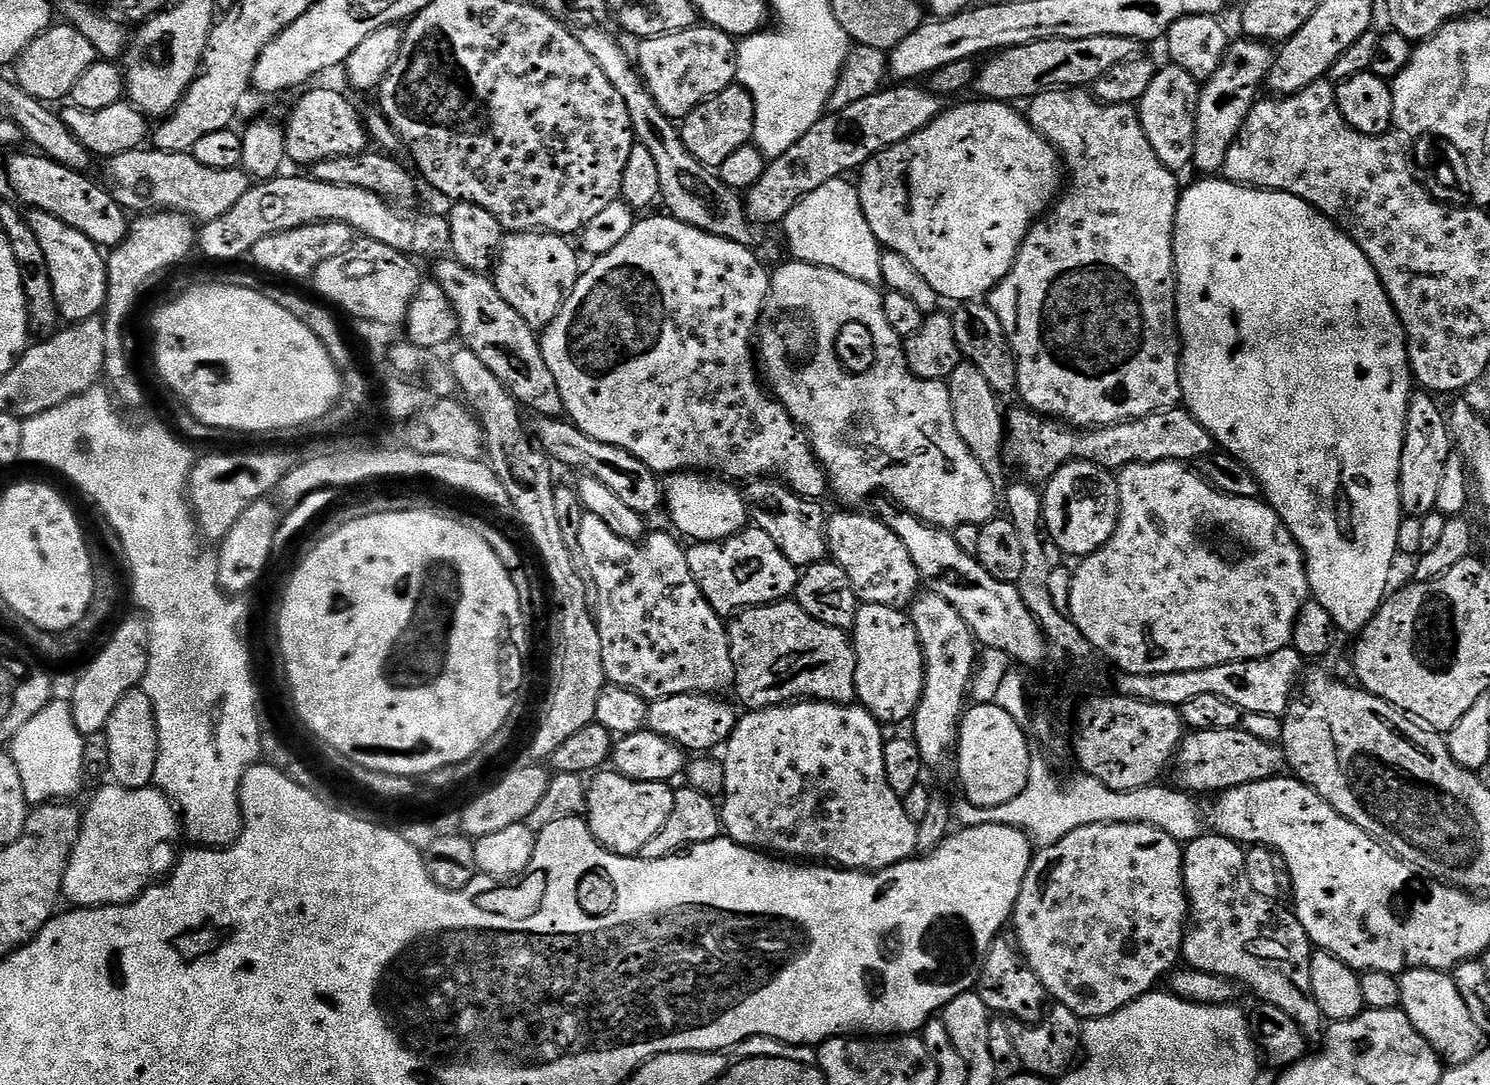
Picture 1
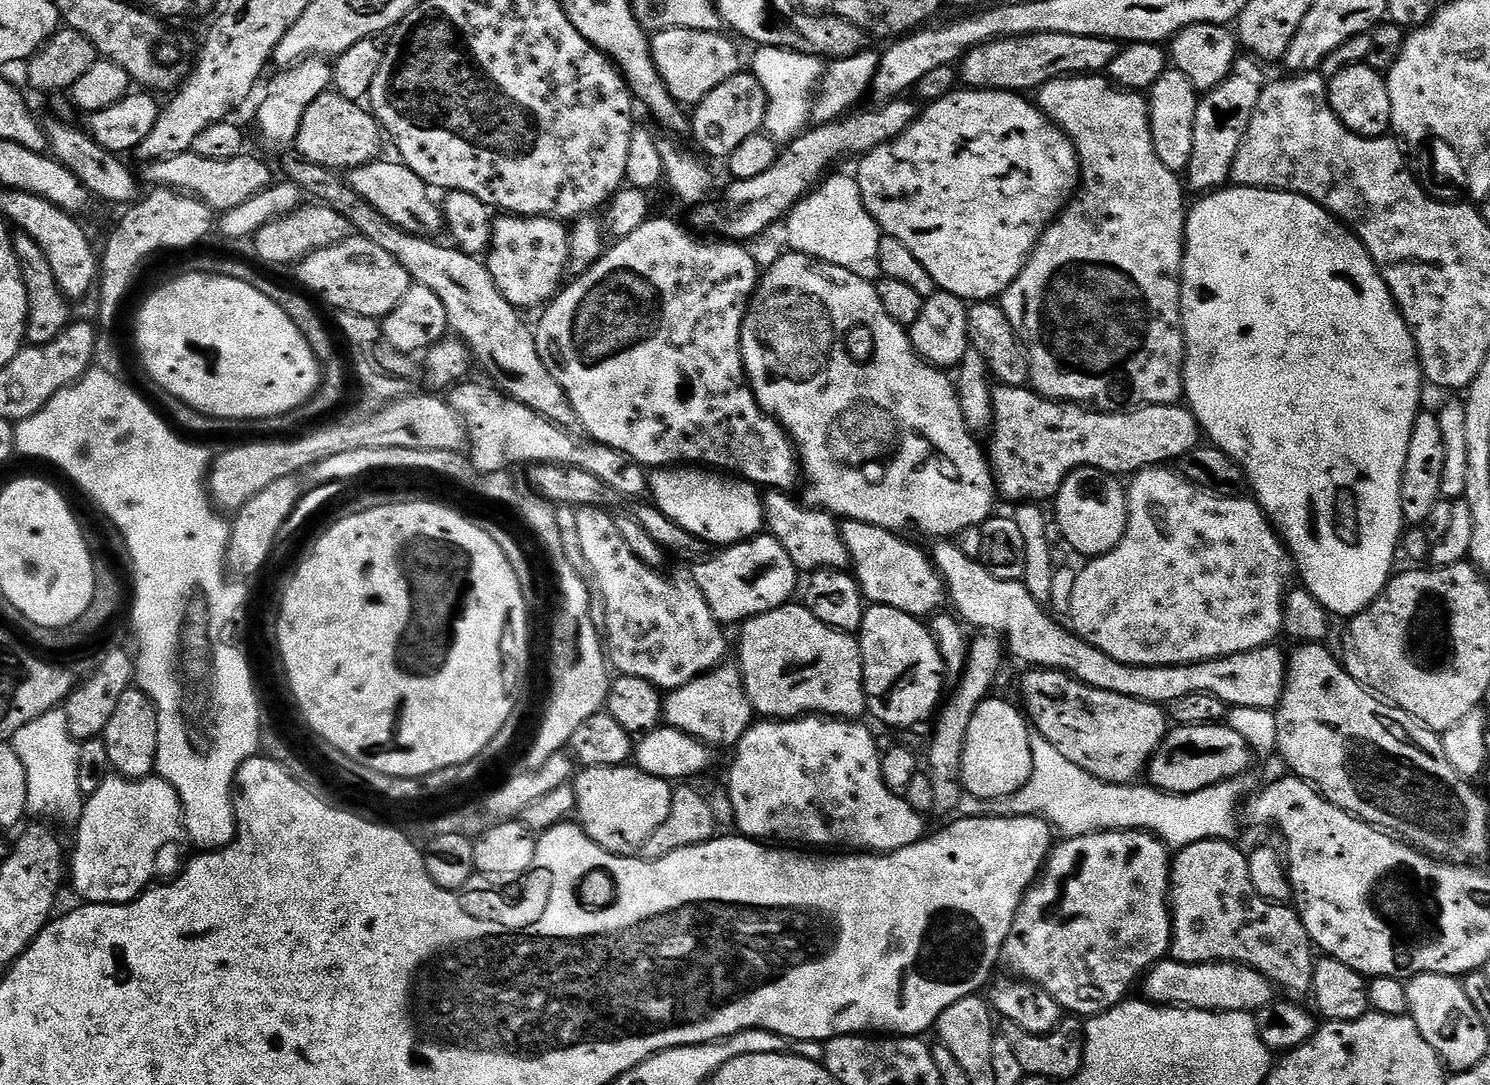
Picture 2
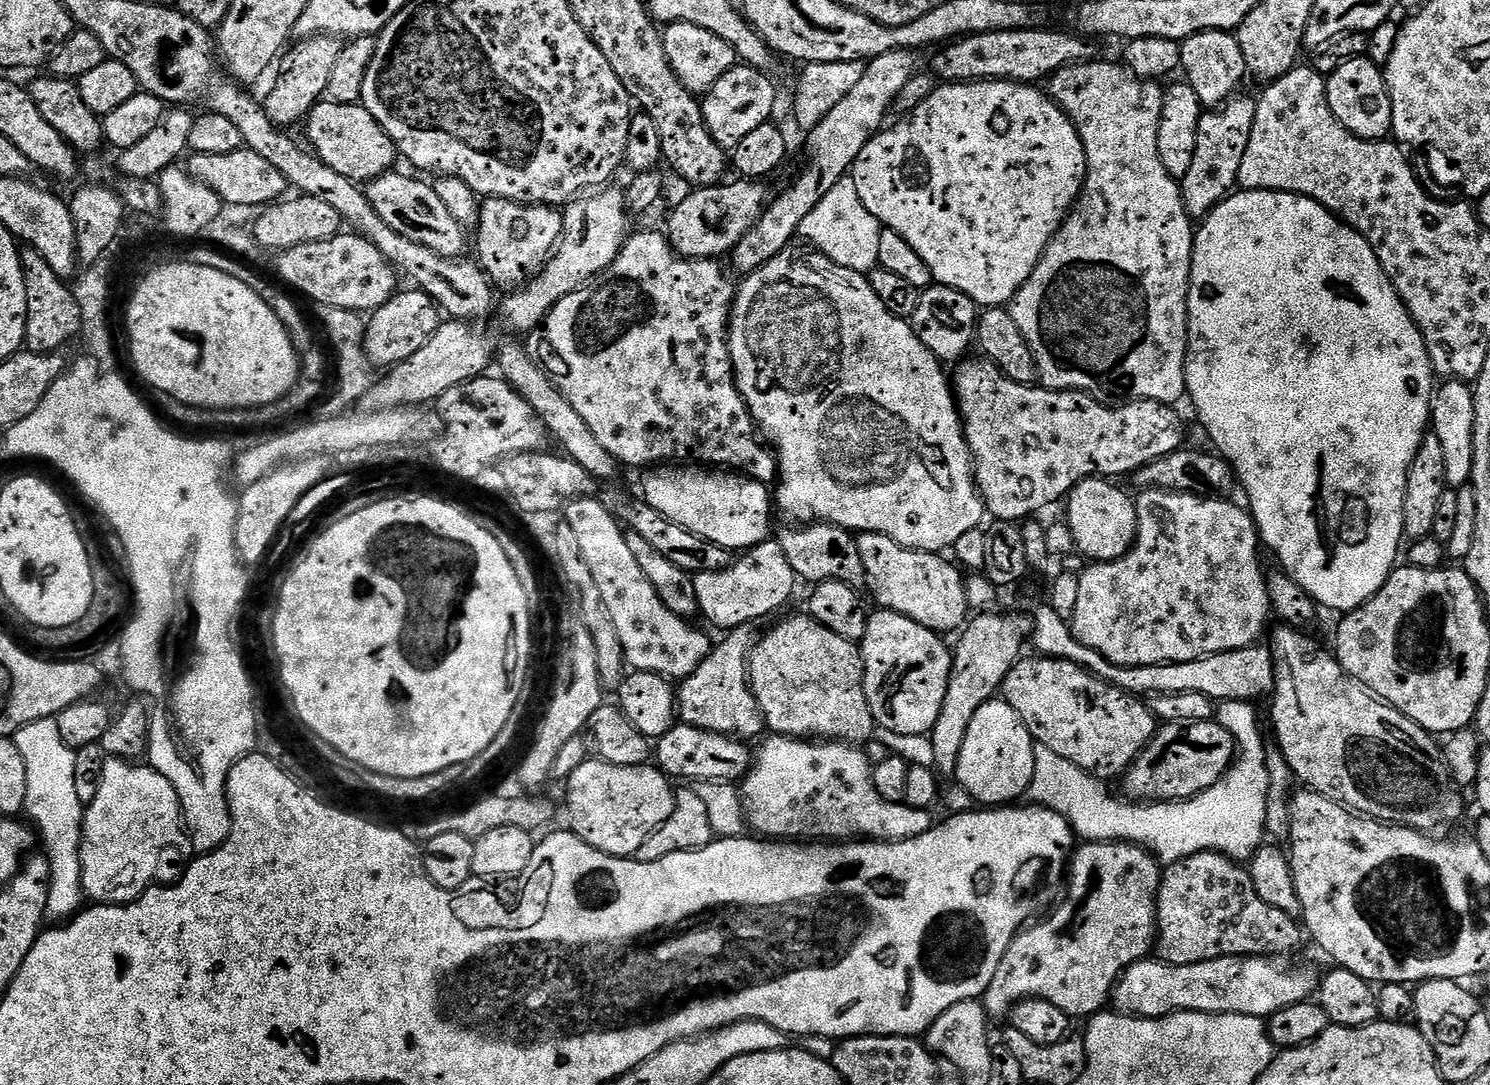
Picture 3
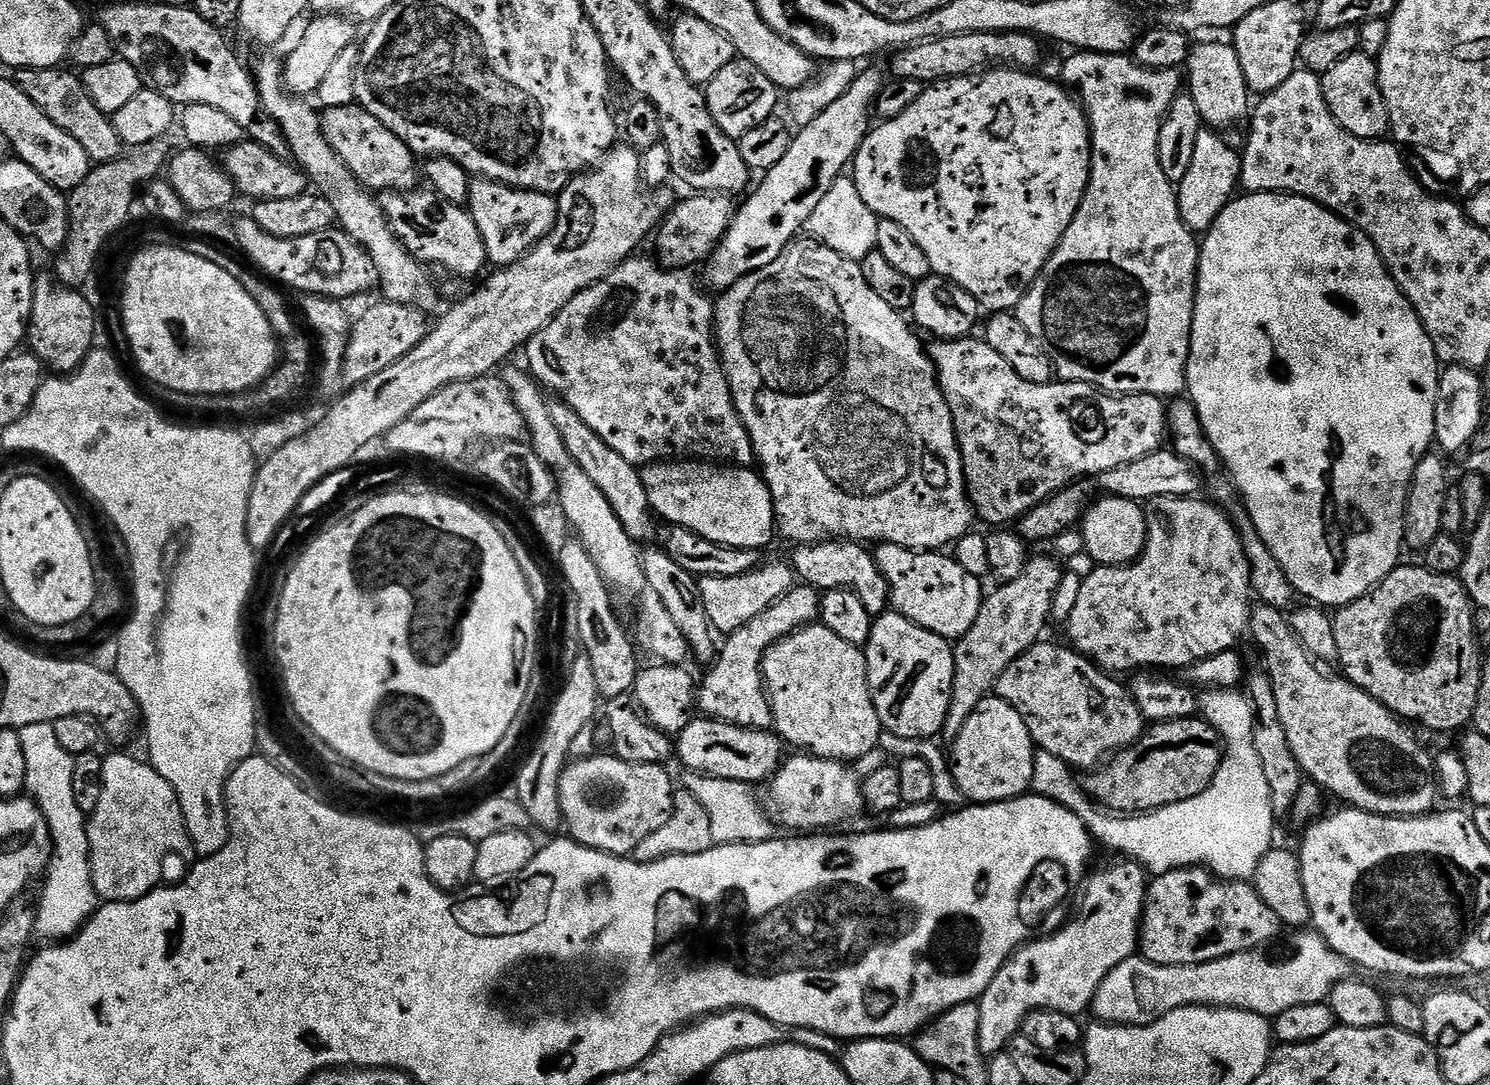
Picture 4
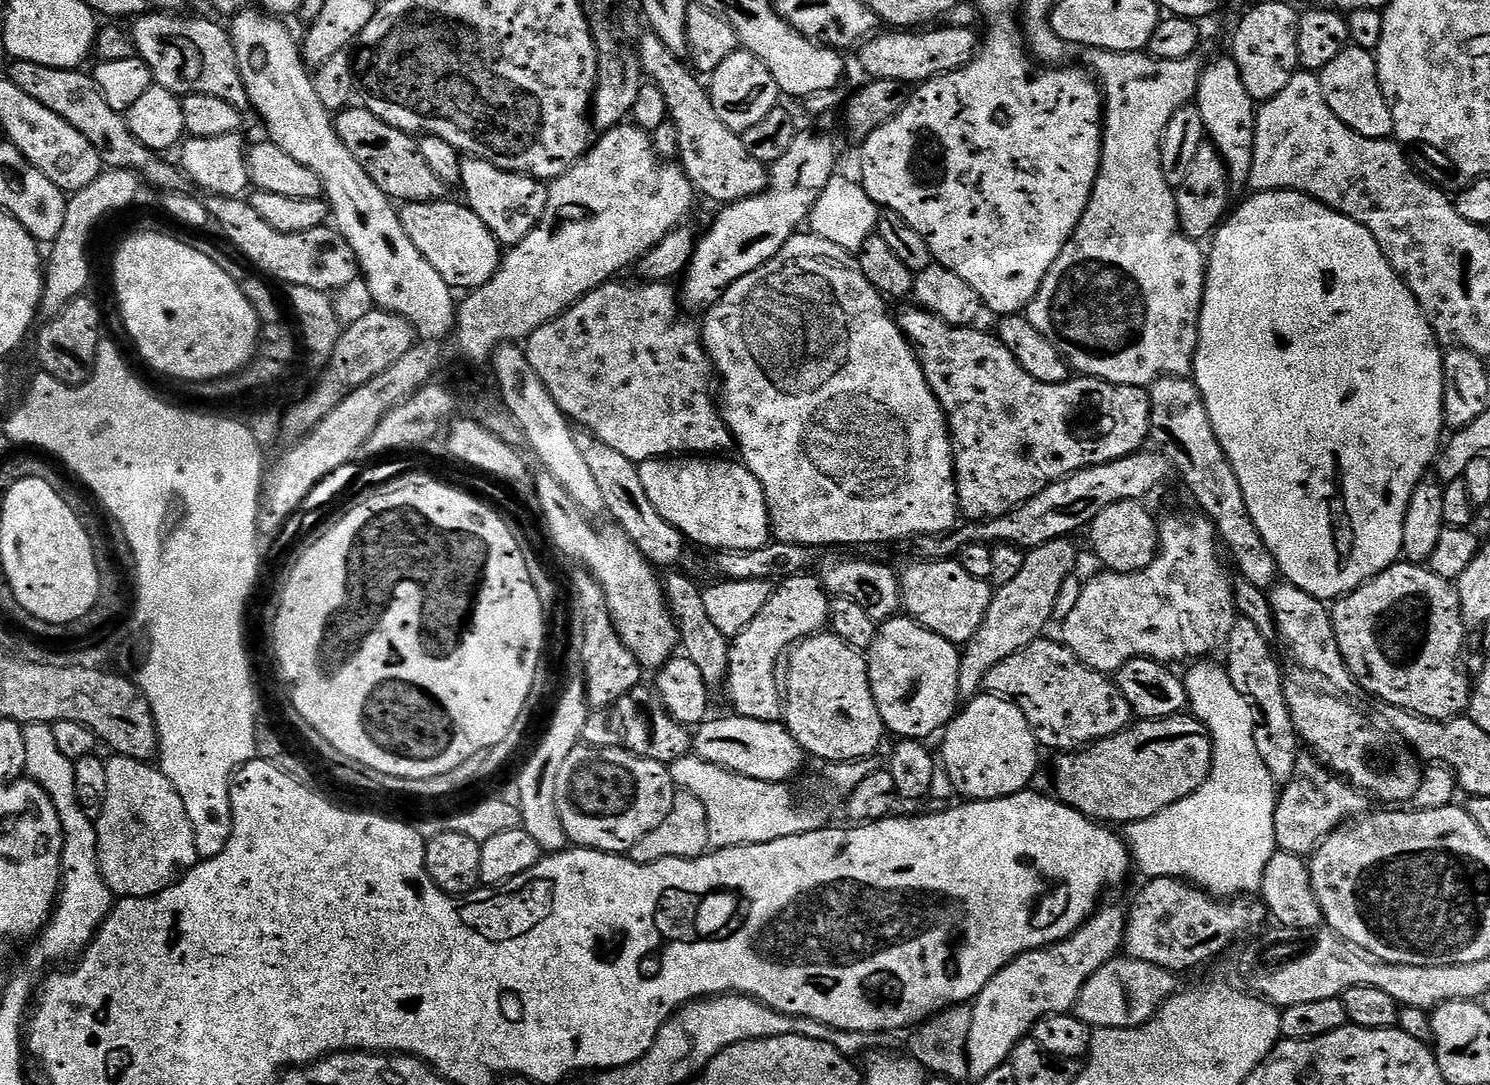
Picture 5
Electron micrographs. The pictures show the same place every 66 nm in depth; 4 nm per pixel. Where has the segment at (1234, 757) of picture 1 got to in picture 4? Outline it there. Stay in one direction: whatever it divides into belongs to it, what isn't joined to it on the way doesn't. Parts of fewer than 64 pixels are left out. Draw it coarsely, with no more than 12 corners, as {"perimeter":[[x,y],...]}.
{"perimeter":[[1203,718],[1156,722],[1084,791],[1116,814],[1202,794],[1224,757]]}

